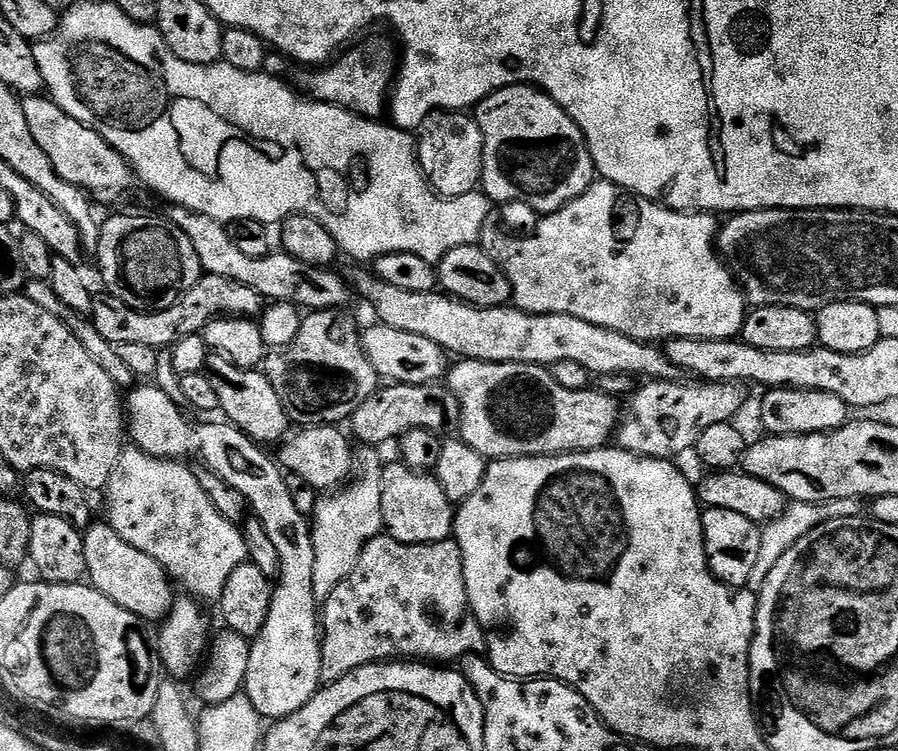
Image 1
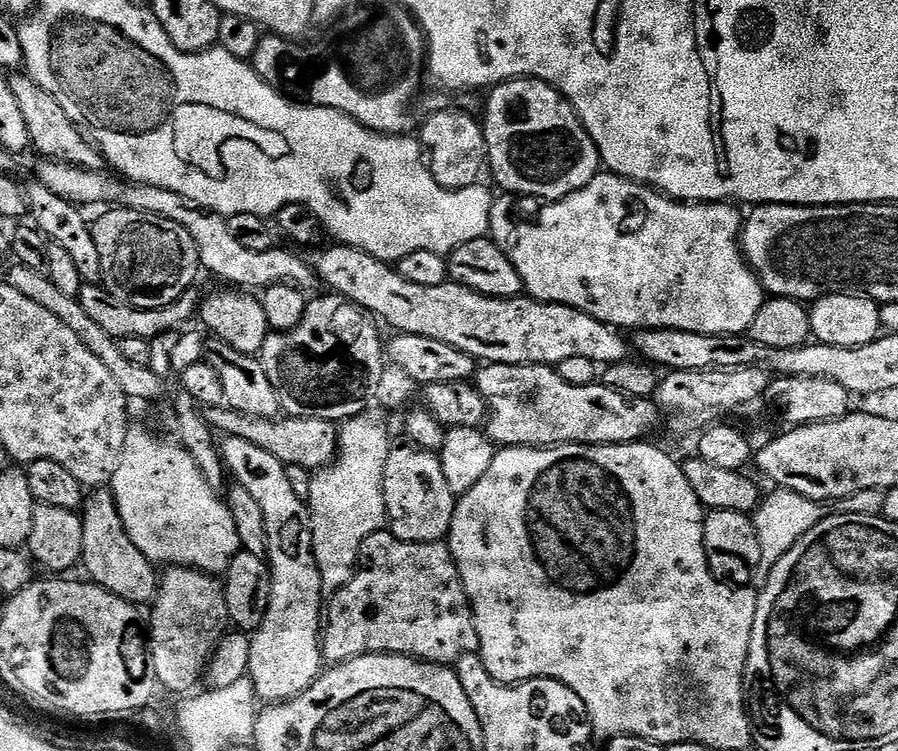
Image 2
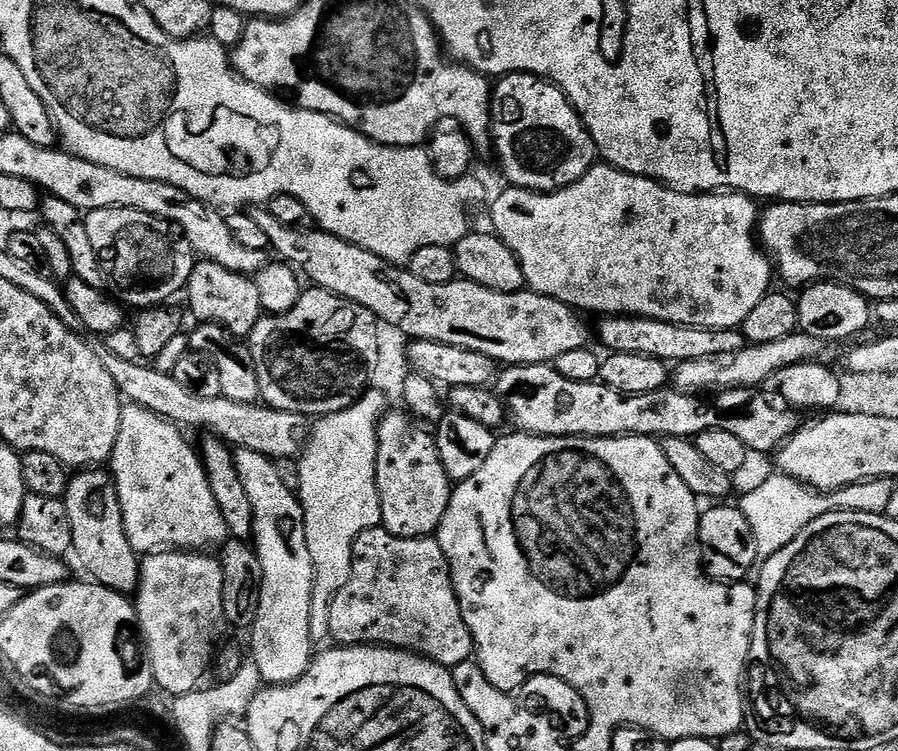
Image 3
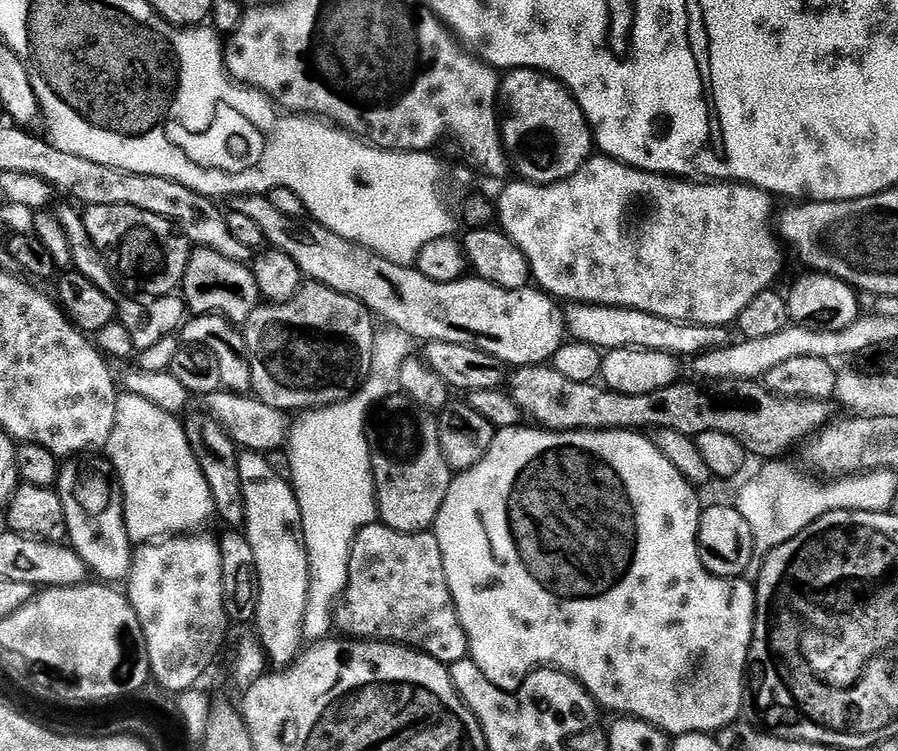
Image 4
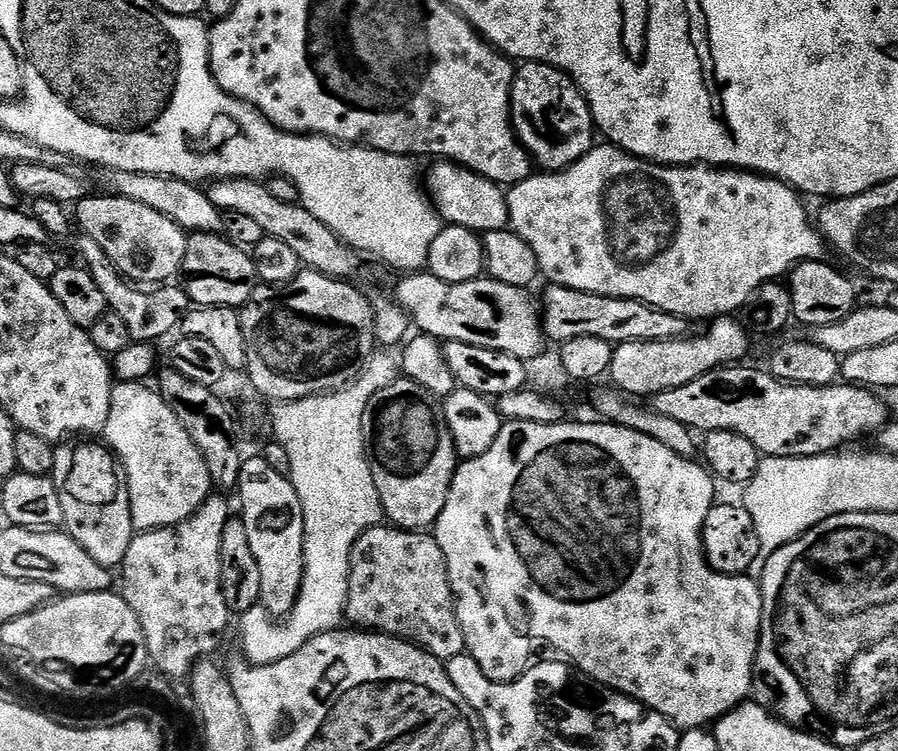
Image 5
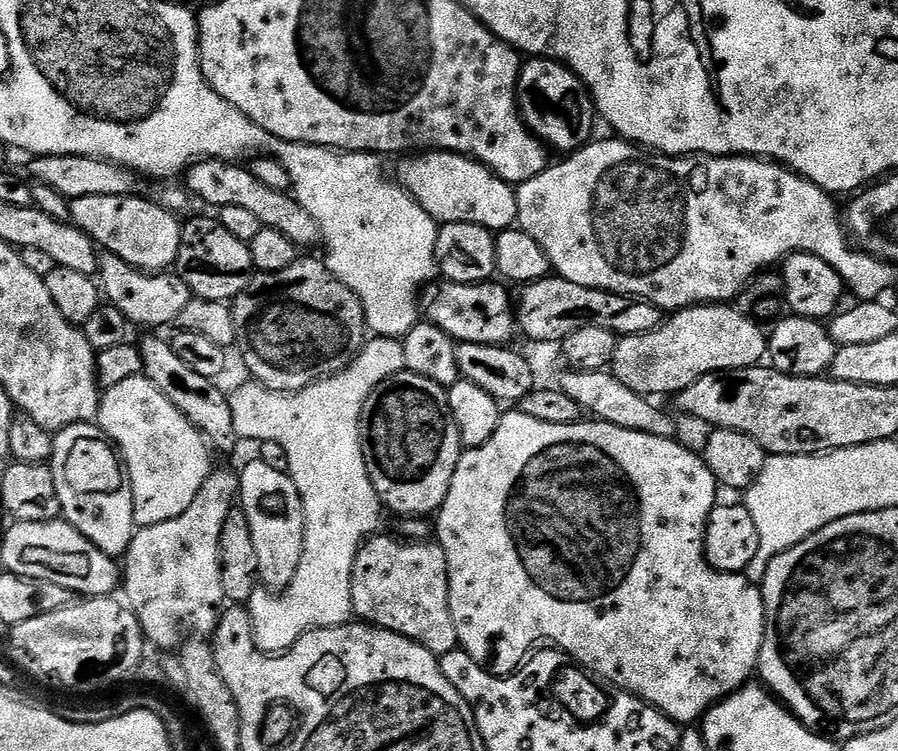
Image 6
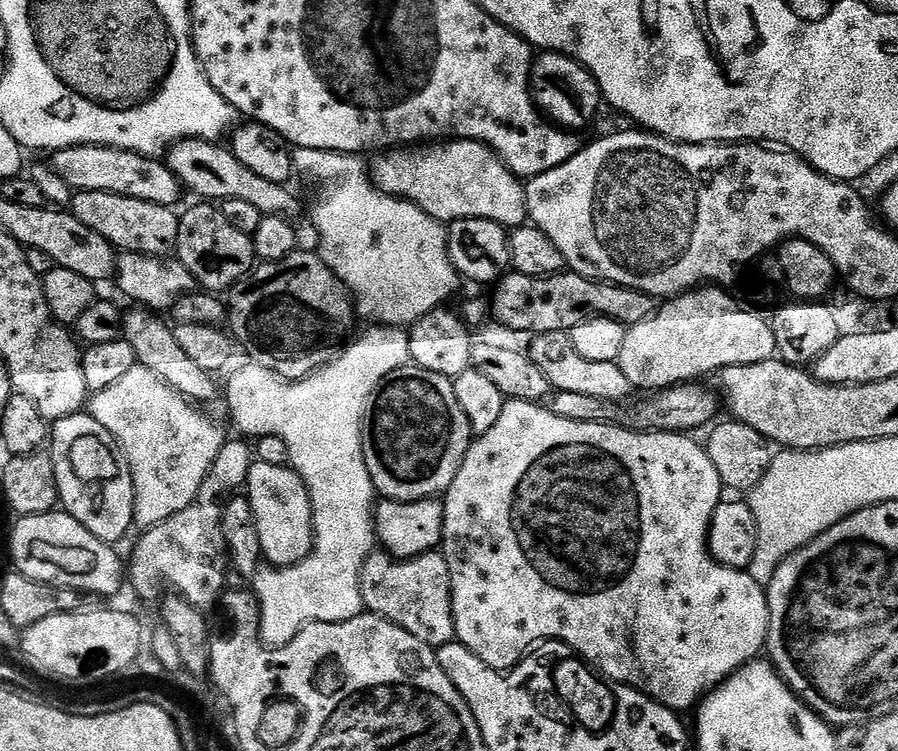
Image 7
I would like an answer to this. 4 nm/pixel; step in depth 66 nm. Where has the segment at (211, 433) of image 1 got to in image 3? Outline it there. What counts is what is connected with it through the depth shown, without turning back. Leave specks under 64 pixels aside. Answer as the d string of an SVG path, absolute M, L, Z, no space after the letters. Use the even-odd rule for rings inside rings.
M239 449L235 453L236 465L238 466L238 478L242 478L242 486L246 486L246 494L250 494L250 506L254 506L254 547L258 558L262 562L262 590L260 591L260 601L258 602L258 614L256 620L250 629L252 635L252 656L256 659L254 668L261 672L261 678L265 685L274 684L290 684L298 679L304 671L308 669L308 665L314 659L314 641L312 639L312 631L310 630L310 610L312 609L312 591L314 590L314 562L310 558L310 546L306 546L306 530L304 529L304 511L300 505L297 493L291 492L284 485L282 478L278 478L278 470L271 456L263 456L254 450Z

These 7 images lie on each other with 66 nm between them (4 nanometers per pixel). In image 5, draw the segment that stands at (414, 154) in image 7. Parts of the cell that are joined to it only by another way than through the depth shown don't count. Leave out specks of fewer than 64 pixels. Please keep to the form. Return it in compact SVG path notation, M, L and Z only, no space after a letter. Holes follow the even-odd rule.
M437 159L426 176L426 192L445 225L457 224L472 232L502 232L509 227L508 197L501 185L450 160Z

